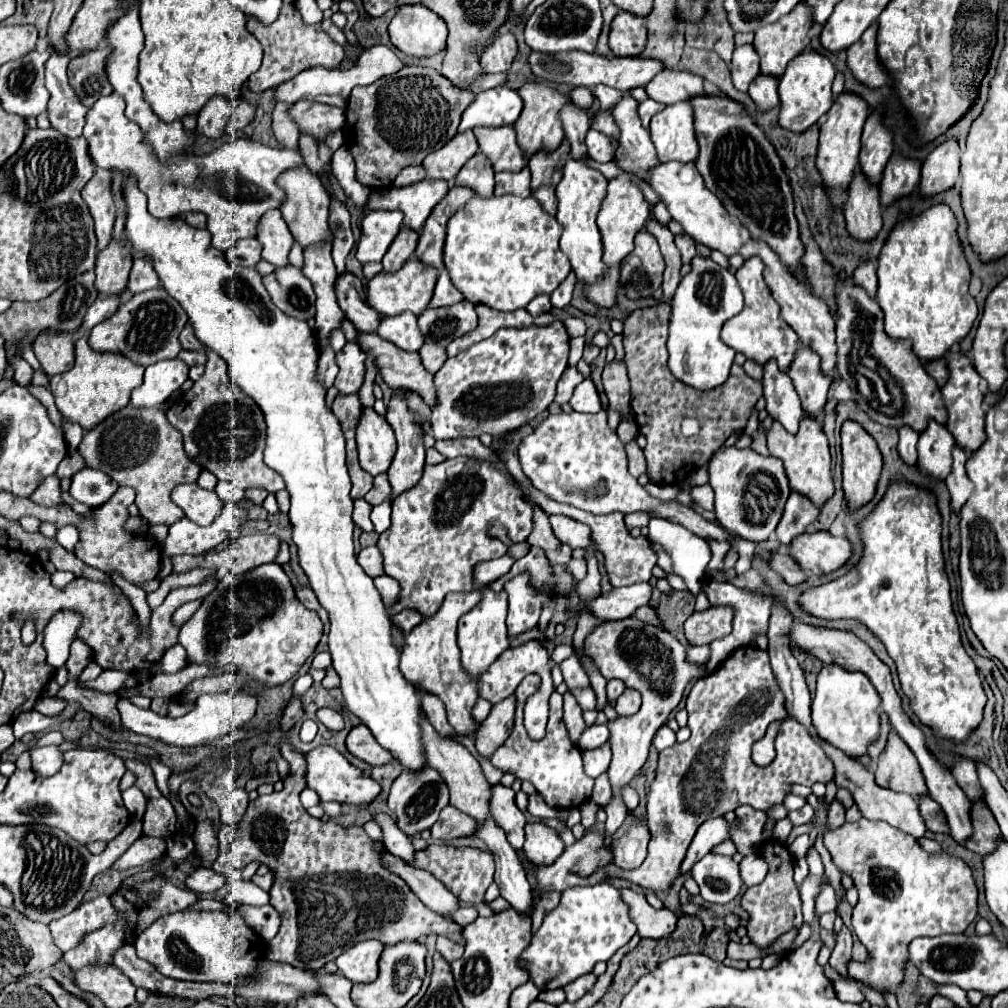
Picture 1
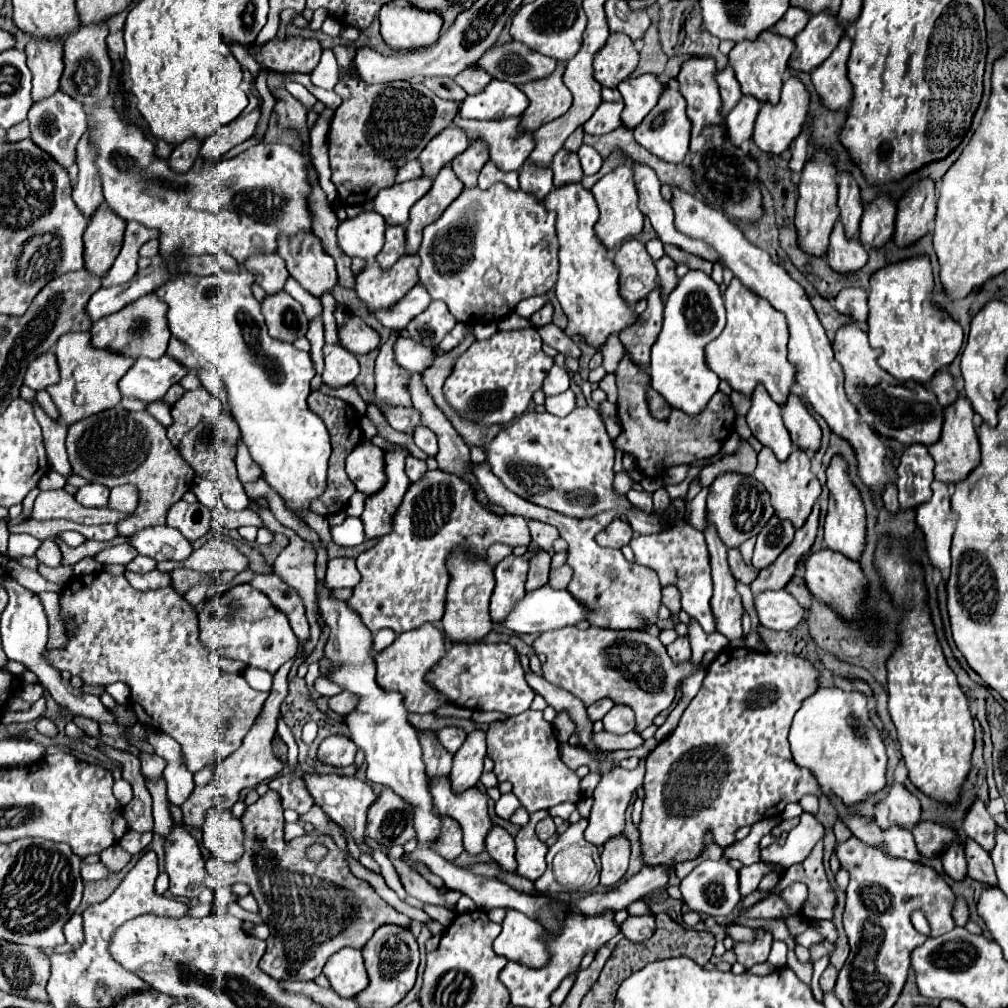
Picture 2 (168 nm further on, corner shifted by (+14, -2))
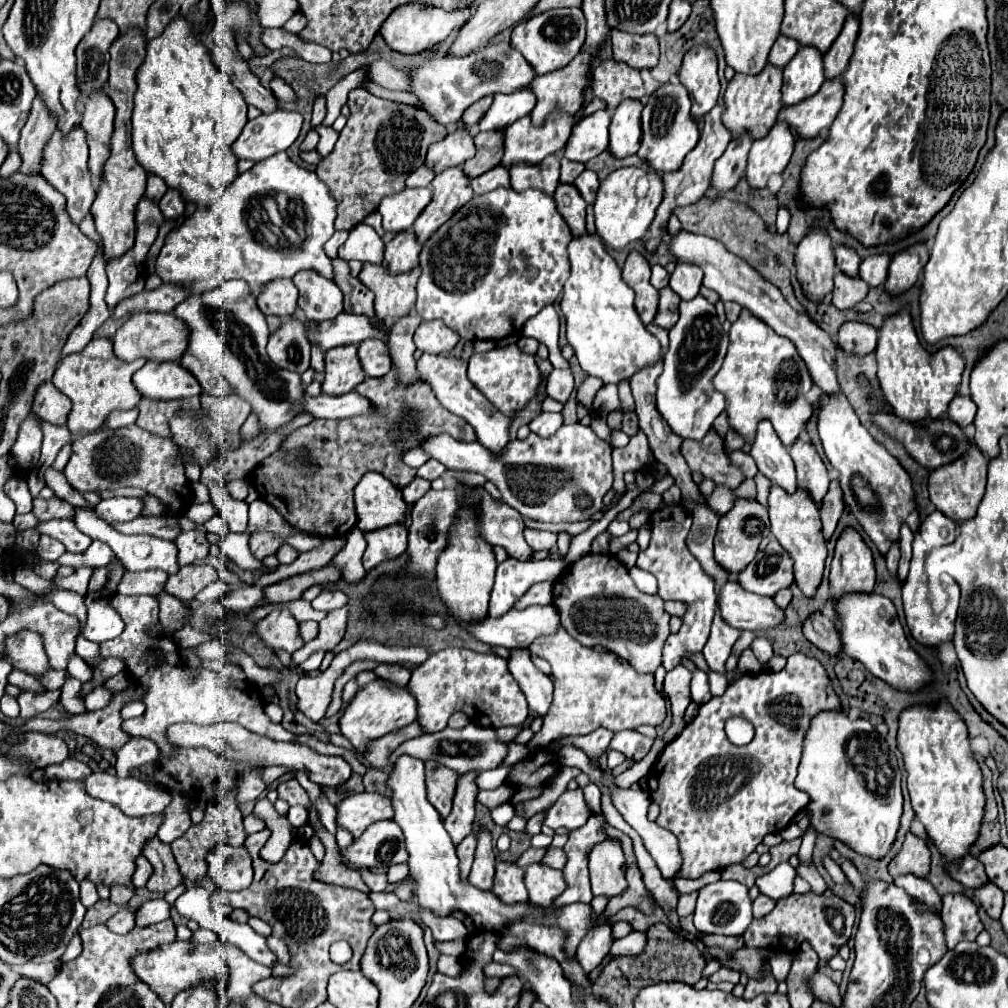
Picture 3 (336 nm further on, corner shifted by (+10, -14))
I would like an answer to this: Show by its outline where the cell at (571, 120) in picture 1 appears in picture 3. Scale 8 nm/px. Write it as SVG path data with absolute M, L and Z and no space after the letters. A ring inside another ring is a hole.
M560 183L554 193L554 201L560 215L572 229L572 235L582 235L586 231L586 203L580 191L570 183Z

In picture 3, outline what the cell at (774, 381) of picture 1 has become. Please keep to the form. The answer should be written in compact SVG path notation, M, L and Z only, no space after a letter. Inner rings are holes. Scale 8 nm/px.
M760 421L756 439L752 443L750 455L754 457L758 469L770 479L770 483L780 485L788 493L796 491L796 471L792 457L788 455L788 447L780 443L780 437L776 435L772 423Z

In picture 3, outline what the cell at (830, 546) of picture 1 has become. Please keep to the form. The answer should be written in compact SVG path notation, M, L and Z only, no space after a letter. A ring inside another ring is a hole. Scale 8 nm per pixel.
M848 593L840 595L840 599L830 599L830 603L834 609L834 623L838 625L842 651L858 659L872 675L902 691L916 691L932 681L928 665L910 647L898 621L896 607L888 597L878 593Z

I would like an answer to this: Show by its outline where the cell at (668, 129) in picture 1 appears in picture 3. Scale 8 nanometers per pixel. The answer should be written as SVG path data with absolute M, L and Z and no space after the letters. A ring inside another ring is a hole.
M666 83L658 87L652 95L644 97L642 111L642 141L638 157L646 161L652 169L660 173L672 173L682 167L686 153L690 153L700 139L698 125L690 117L690 97L688 91L678 83Z

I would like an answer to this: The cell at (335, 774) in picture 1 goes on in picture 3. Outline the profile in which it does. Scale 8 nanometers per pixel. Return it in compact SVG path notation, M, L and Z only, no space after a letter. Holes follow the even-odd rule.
M352 793L346 795L336 805L336 823L352 833L352 837L360 837L368 825L380 819L392 819L390 797L380 793Z

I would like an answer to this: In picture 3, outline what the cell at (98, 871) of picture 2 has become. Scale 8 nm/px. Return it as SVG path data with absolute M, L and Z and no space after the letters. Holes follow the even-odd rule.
M82 881L80 883L80 899L82 899L82 903L84 903L84 907L90 907L90 905L94 905L96 901L96 893L94 893L94 883L90 883L90 881Z

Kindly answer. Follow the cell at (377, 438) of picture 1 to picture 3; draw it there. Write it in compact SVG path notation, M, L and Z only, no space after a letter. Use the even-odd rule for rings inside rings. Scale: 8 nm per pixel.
M368 471L354 487L358 527L366 533L392 523L402 523L406 517L406 501L390 479L376 471Z

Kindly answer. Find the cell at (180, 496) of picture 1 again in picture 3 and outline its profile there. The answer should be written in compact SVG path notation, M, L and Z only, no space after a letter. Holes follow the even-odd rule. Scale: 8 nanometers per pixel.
M192 529L192 531L182 531L176 541L178 545L178 563L180 565L190 565L196 561L202 561L208 551L210 551L210 541L206 539L204 529Z

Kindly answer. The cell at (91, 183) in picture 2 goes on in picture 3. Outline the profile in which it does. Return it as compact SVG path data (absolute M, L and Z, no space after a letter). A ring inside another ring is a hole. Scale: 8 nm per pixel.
M94 93L86 99L86 113L82 117L82 127L88 131L90 159L88 167L94 179L102 179L104 163L110 155L110 139L114 131L114 105L108 95Z

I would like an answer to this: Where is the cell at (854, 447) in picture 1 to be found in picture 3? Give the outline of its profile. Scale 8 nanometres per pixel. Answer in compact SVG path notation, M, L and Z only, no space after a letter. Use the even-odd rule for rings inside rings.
M846 527L836 541L830 567L830 595L840 597L850 591L872 591L874 577L874 557L870 547L854 527Z

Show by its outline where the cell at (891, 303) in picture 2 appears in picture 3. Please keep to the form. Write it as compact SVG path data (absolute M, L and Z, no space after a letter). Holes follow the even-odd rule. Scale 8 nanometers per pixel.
M904 311L884 319L884 327L878 331L878 347L874 353L884 399L898 417L920 421L924 417L938 419L946 413L946 407L954 399L964 371L964 359L954 347L942 347L938 351L924 349L914 329L912 315Z

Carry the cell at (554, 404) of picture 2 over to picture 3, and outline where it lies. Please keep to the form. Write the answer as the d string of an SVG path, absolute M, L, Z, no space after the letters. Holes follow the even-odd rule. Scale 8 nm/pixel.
M540 413L536 419L532 419L530 423L530 431L538 433L538 435L552 435L558 431L558 427L564 423L562 413Z

